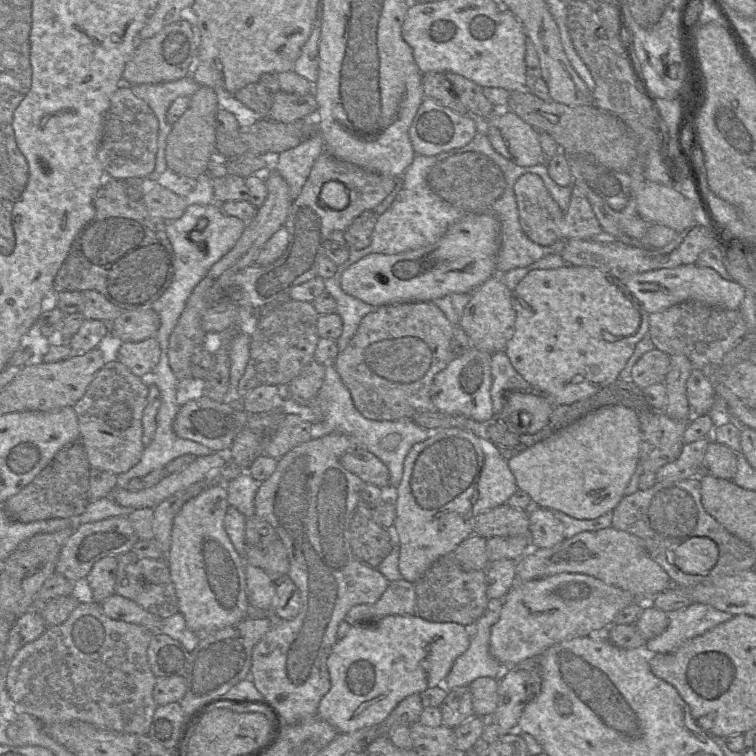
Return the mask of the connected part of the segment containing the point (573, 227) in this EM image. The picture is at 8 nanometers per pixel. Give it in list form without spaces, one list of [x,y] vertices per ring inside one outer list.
[[[527,173],[518,178],[514,193],[519,219],[523,231],[530,240],[542,246],[549,246],[557,240],[591,239],[603,235],[604,231],[582,190],[577,186],[571,186],[571,188],[569,207],[564,212],[554,201],[540,176]]]

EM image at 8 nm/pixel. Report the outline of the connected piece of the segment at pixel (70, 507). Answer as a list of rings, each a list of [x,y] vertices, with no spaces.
[[[81,441],[63,447],[50,463],[25,486],[3,504],[7,517],[13,522],[29,523],[52,518],[77,519],[90,501],[89,464]]]

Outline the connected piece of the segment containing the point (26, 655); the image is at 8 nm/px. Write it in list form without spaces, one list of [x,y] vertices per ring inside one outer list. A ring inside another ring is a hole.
[[[78,603],[68,619],[62,624],[48,627],[46,631],[36,640],[24,645],[8,664],[7,690],[11,699],[21,707],[22,712],[30,714],[43,725],[50,725],[60,722],[83,721],[95,726],[98,729],[123,734],[148,735],[153,715],[157,704],[153,699],[153,688],[156,683],[156,676],[150,669],[147,649],[154,634],[147,628],[114,620],[106,616],[99,603]]]

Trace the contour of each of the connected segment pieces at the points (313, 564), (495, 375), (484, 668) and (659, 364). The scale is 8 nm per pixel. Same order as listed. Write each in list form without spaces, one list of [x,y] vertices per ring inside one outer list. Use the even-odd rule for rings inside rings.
[[[332,433],[318,438],[312,438],[309,441],[296,446],[283,457],[278,459],[278,464],[275,471],[267,480],[260,484],[260,487],[257,490],[254,498],[255,515],[268,522],[275,529],[279,539],[283,542],[287,550],[290,562],[288,578],[295,583],[301,594],[301,610],[294,619],[283,620],[270,612],[272,627],[255,645],[251,660],[249,678],[252,680],[256,689],[263,695],[264,699],[270,701],[278,710],[284,724],[296,725],[304,720],[312,720],[313,718],[318,717],[317,712],[320,700],[331,687],[329,672],[327,669],[327,659],[334,644],[338,641],[337,629],[339,624],[345,620],[347,613],[352,607],[360,604],[373,604],[378,601],[390,583],[377,568],[372,568],[357,560],[353,555],[350,545],[351,520],[359,504],[362,502],[362,491],[366,483],[360,477],[345,469],[342,466],[340,459],[343,454],[357,447],[358,444],[355,439],[342,433]]]
[[[504,351],[492,354],[491,357],[492,389],[494,407],[502,412],[507,398],[513,391],[541,393],[536,391],[512,366]]]
[[[501,600],[491,601],[485,613],[475,622],[477,632],[471,638],[469,648],[454,661],[445,678],[448,689],[469,686],[480,677],[501,677],[505,667],[489,651],[491,628],[499,620],[501,606]]]
[[[655,348],[644,353],[634,364],[632,381],[641,389],[656,383],[664,383],[670,367],[670,356]]]

